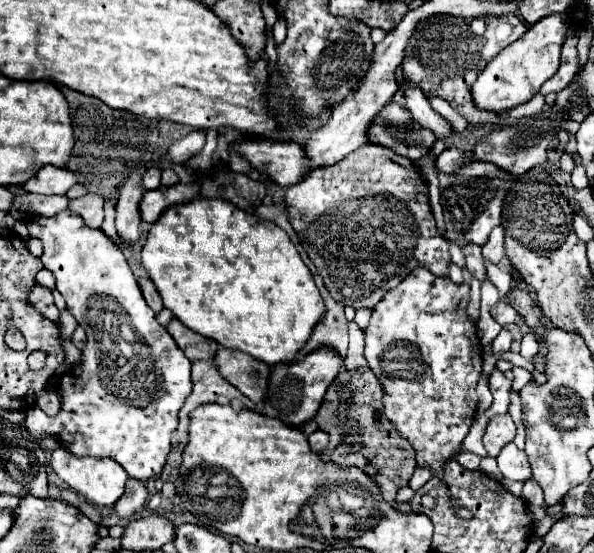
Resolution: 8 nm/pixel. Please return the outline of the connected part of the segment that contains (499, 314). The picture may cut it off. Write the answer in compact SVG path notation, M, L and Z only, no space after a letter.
M494 304L492 310L490 310L490 316L498 322L498 324L518 324L520 322L520 316L516 310L512 310L512 306L506 306L506 304Z

